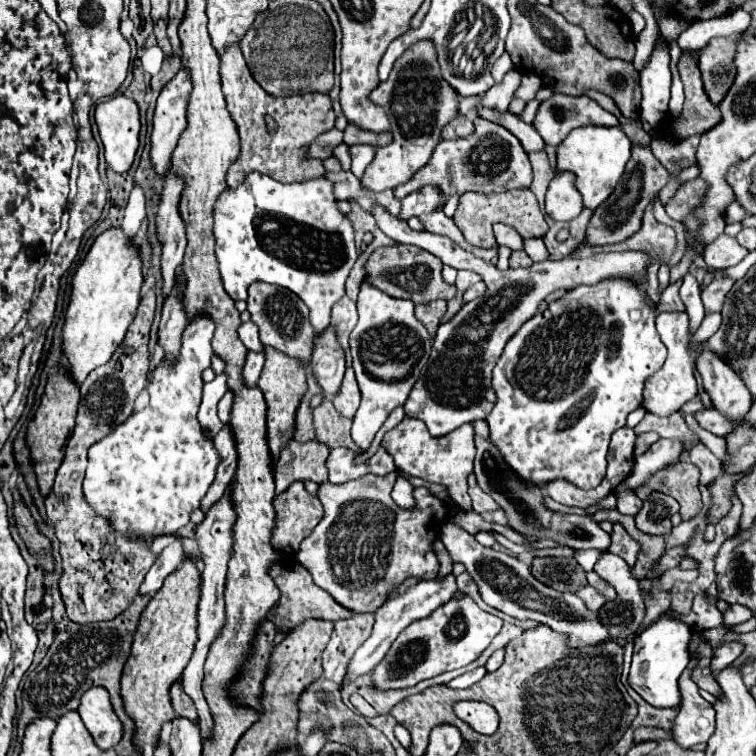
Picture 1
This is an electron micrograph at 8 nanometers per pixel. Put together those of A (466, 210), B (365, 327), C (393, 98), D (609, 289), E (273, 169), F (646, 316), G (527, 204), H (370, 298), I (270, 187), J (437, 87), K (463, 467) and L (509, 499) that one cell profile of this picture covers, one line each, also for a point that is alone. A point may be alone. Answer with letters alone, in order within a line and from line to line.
A G
B H
C J
D F
E
I
K
L

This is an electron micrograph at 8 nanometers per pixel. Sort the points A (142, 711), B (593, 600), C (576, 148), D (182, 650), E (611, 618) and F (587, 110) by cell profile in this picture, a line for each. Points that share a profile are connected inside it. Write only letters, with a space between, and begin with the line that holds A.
A D
B
C
E
F

